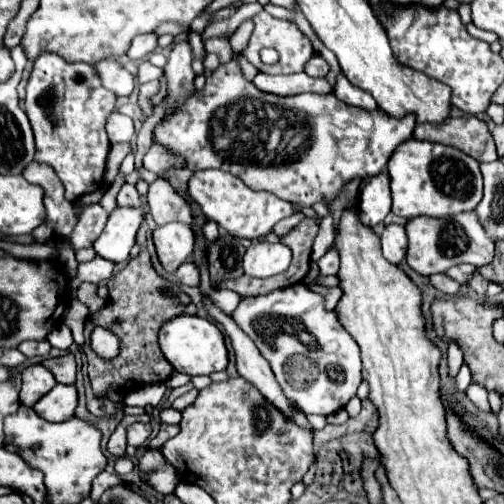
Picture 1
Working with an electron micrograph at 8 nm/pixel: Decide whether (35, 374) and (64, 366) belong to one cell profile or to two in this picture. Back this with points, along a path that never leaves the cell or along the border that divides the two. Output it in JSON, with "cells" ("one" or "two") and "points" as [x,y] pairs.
{"cells":"two","points":[[40,363],[44,367],[46,367],[48,371],[50,371],[51,376],[54,376],[55,382],[57,384]]}

